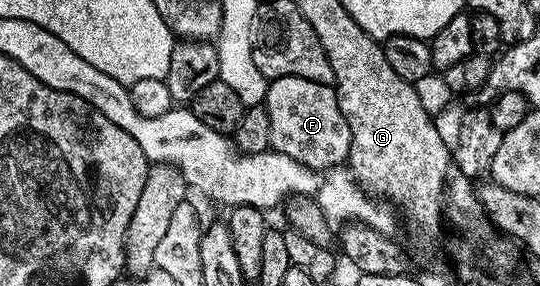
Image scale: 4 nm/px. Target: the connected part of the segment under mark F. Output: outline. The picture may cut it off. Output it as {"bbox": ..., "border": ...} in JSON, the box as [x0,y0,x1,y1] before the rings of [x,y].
{"bbox":[264,77,351,172],"border":[[[279,77],[268,80],[264,104],[267,117],[271,117],[270,148],[280,155],[307,165],[312,171],[327,172],[332,167],[342,166],[348,160],[351,149],[351,129],[339,109],[336,90],[328,83],[307,81],[307,77]]]}

